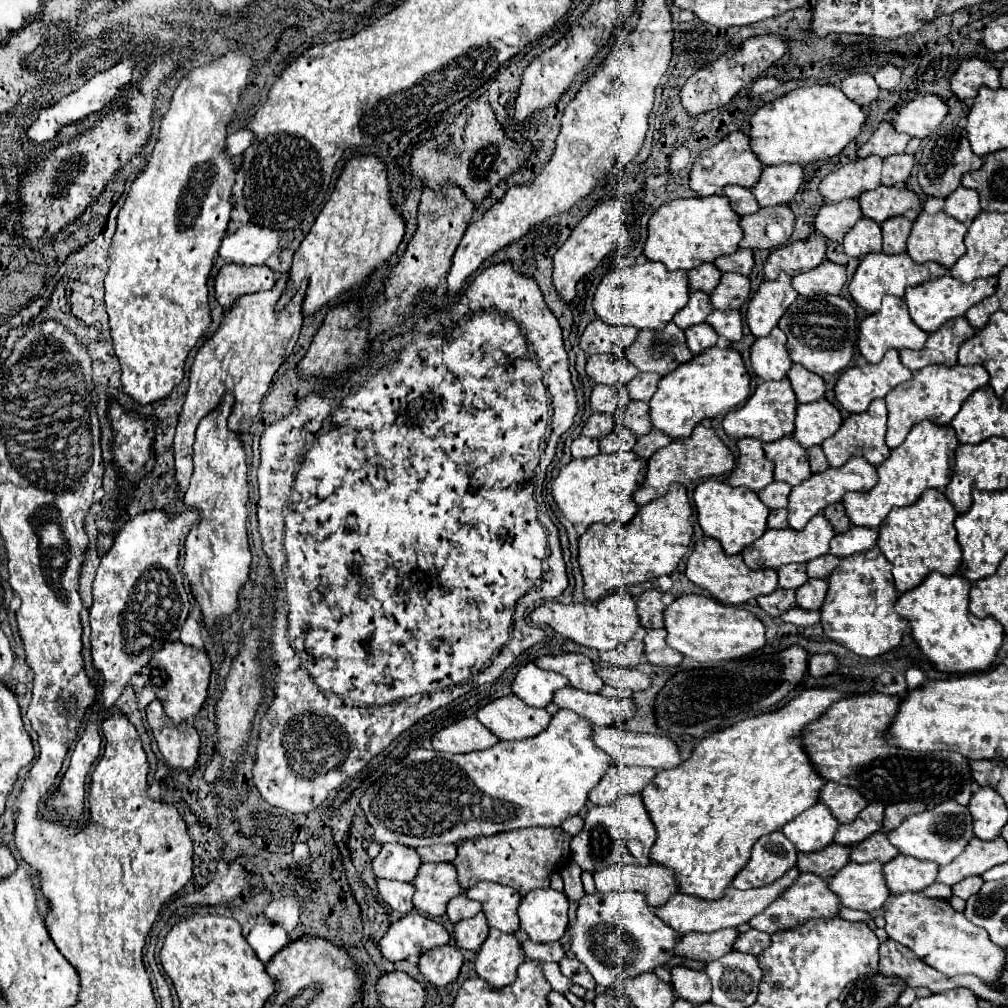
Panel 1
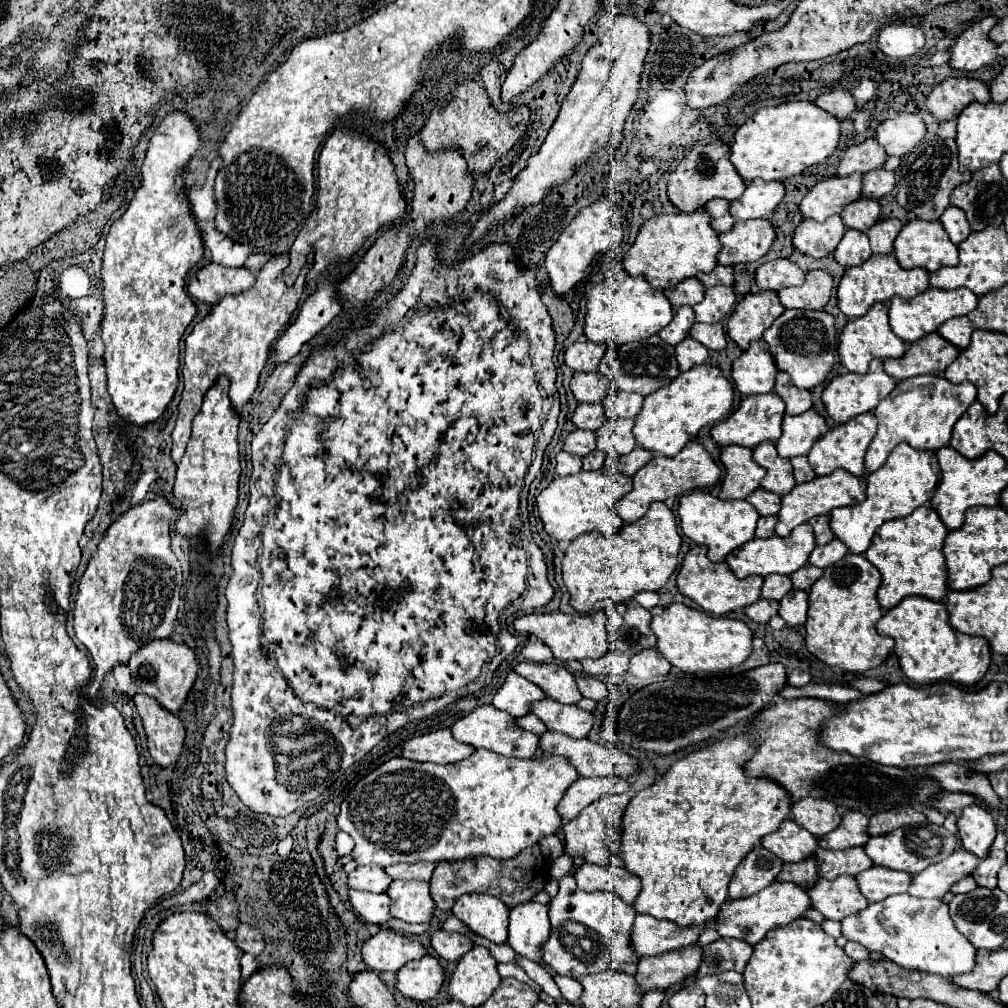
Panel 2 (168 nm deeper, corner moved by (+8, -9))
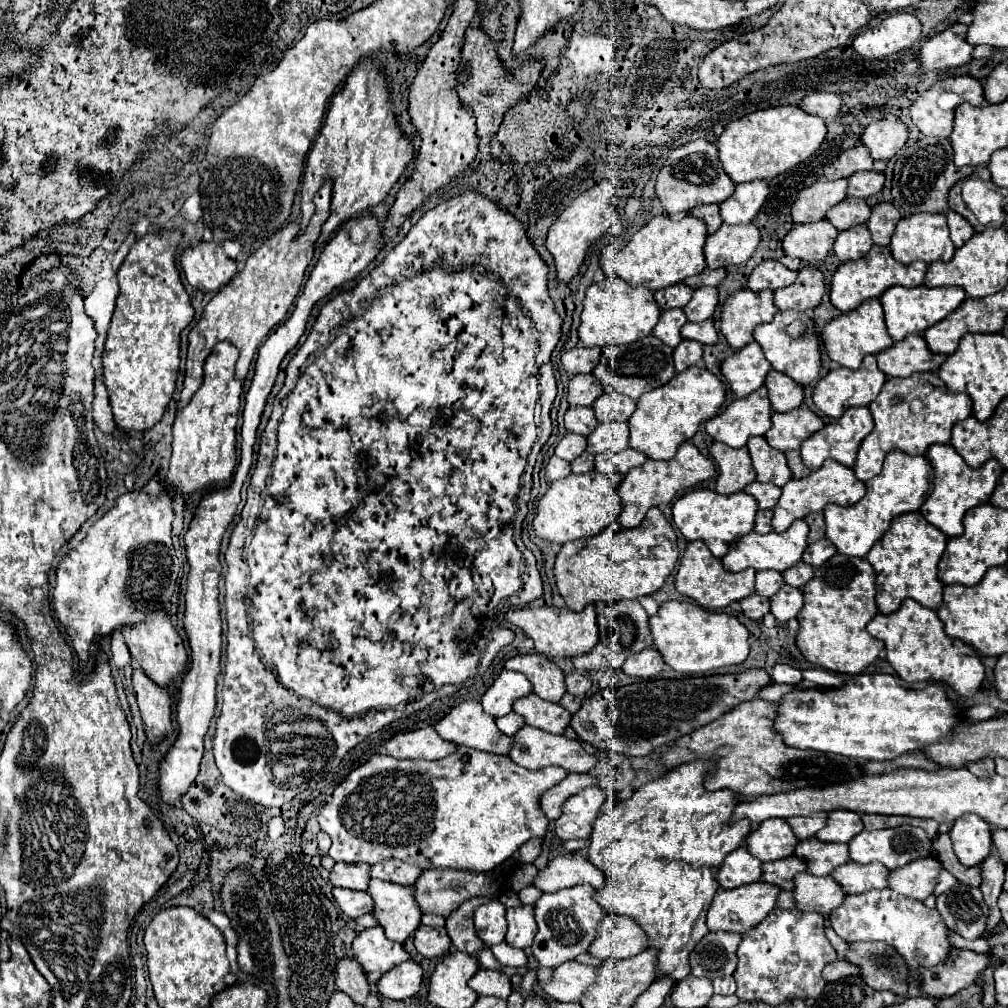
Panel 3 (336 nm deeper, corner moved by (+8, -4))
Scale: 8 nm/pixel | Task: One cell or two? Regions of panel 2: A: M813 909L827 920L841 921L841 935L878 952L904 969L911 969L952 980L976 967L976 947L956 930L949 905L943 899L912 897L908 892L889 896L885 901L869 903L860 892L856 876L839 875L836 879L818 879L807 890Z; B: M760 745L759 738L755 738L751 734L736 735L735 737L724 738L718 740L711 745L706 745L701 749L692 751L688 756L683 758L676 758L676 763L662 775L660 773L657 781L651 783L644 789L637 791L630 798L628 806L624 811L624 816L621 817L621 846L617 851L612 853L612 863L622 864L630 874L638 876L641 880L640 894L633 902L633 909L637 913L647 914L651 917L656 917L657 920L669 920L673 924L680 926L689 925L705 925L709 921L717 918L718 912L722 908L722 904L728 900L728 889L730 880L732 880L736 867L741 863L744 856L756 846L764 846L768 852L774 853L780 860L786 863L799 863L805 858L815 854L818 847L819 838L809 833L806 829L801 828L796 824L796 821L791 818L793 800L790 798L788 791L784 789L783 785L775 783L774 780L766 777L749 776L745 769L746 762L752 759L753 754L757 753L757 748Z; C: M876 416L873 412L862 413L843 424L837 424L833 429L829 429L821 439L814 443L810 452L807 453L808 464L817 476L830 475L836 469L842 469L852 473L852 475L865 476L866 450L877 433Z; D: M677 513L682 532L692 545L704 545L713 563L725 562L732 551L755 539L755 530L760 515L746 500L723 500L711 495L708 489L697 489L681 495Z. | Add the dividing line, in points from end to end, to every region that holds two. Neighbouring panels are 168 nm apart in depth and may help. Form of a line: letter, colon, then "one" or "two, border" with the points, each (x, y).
A: two, border (869, 904), (853, 914), (844, 916), (841, 919), (842, 921)
B: two, border (790, 818), (786, 818), (778, 828), (766, 834), (760, 841), (761, 845)
C: one
D: one

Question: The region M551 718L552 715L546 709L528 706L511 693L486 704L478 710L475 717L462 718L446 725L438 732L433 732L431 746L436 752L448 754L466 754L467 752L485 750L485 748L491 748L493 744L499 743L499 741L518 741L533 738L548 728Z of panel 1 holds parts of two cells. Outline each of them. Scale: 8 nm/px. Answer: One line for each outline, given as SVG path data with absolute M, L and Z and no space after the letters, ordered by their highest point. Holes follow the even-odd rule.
M511 693L480 708L475 718L499 741L518 741L544 732L552 715L546 709L528 706Z
M466 717L433 732L431 743L436 752L466 754L491 748L493 744L499 743L499 739L475 717Z

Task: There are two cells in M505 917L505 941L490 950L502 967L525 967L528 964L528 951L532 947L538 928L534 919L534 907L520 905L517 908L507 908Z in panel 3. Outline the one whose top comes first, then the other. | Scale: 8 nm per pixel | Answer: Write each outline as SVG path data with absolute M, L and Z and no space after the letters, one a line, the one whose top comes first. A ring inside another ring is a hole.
M520 905L517 908L507 908L505 917L507 922L506 944L528 952L532 947L538 928L534 919L534 907Z
M506 941L497 944L490 948L494 958L498 961L502 967L508 966L510 968L520 968L520 966L526 966L528 964L528 952L517 948L512 948L506 944Z

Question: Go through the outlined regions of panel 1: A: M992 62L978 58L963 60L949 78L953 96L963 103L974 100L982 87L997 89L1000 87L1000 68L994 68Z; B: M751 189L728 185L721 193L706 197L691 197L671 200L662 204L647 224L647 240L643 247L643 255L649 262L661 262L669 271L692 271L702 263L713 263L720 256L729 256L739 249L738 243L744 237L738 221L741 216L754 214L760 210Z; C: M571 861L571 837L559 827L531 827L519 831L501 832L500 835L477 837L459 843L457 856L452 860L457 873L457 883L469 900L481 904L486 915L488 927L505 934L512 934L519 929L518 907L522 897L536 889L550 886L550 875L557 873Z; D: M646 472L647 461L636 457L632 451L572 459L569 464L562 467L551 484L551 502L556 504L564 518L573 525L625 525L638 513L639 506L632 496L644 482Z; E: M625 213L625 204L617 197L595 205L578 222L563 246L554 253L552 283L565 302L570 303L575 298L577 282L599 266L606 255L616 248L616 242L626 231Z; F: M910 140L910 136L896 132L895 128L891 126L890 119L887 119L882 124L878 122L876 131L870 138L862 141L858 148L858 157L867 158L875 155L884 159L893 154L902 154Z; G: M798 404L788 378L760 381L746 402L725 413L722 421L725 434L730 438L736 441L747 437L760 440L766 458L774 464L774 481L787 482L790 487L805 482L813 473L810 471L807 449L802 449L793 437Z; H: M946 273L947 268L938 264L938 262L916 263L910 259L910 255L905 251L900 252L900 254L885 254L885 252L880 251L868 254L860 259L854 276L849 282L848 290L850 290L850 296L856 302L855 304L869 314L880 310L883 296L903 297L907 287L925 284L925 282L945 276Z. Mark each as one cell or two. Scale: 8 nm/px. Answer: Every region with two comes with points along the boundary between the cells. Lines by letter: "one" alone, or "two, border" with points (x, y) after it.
A: one
B: two, border (720, 193), (728, 200), (731, 209), (739, 217)
C: two, border (464, 892), (477, 881), (486, 880), (507, 885), (521, 897)
D: one
E: one
F: one
G: two, border (792, 435), (784, 435), (779, 439), (763, 443)
H: one

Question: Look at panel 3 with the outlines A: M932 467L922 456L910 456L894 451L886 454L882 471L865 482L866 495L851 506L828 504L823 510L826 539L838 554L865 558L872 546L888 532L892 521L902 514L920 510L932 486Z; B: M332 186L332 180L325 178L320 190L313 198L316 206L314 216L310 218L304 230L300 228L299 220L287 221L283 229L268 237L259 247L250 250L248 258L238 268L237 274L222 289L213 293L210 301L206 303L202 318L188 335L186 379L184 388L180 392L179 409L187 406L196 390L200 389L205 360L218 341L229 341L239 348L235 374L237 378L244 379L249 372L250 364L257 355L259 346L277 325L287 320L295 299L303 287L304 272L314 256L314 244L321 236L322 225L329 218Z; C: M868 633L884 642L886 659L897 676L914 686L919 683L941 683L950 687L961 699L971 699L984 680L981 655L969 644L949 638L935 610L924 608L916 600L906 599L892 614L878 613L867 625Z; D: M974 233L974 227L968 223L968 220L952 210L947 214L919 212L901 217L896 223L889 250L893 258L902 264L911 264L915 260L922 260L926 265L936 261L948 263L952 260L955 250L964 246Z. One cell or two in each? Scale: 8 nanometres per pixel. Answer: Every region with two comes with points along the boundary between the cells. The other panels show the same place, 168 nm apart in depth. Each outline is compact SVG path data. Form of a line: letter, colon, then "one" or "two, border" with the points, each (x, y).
A: one
B: one
C: one
D: two, border (945, 214), (949, 237), (956, 248)

